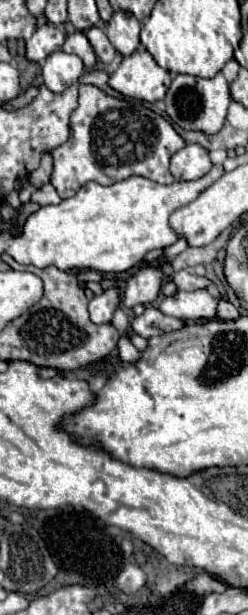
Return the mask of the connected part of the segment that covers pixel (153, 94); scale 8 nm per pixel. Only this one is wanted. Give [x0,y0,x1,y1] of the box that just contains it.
[109,49,171,103]

